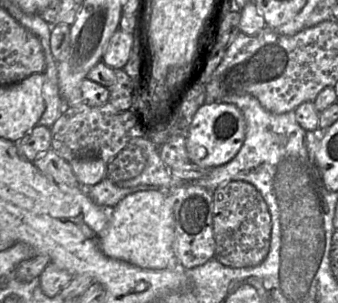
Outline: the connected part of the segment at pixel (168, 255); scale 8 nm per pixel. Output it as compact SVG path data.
M148 189L130 194L109 210L109 221L99 239L101 251L108 257L122 260L144 269L161 270L179 265L174 250L174 217L166 191Z

